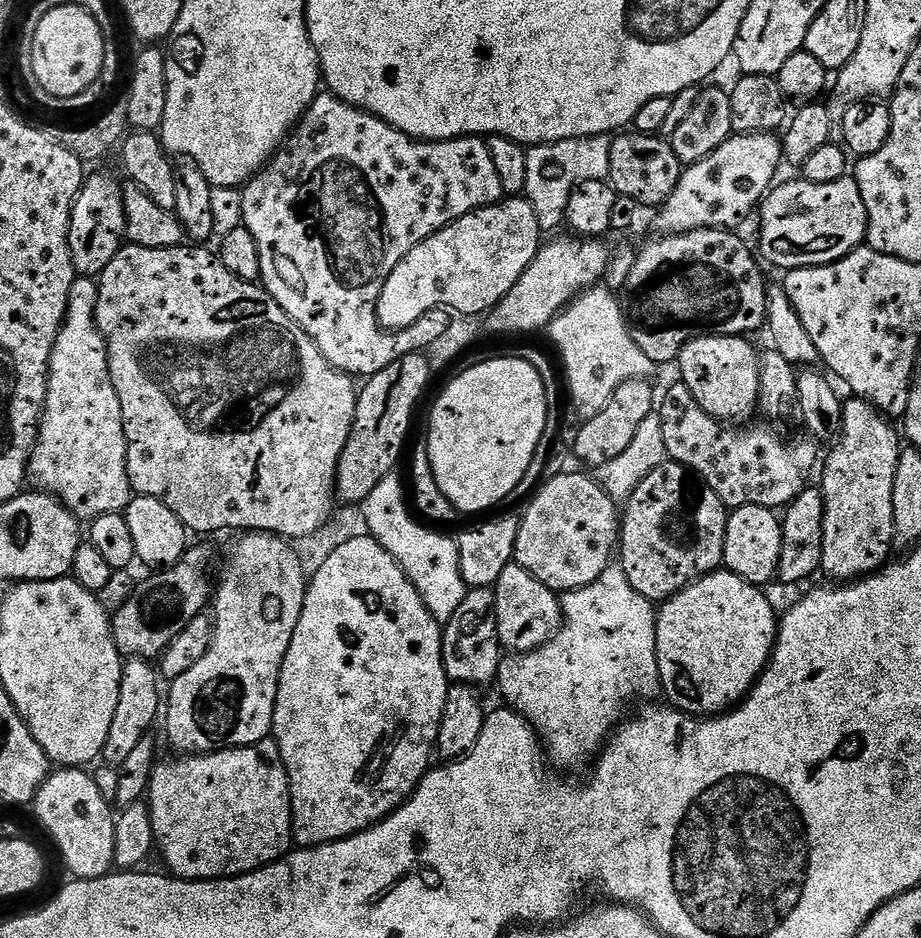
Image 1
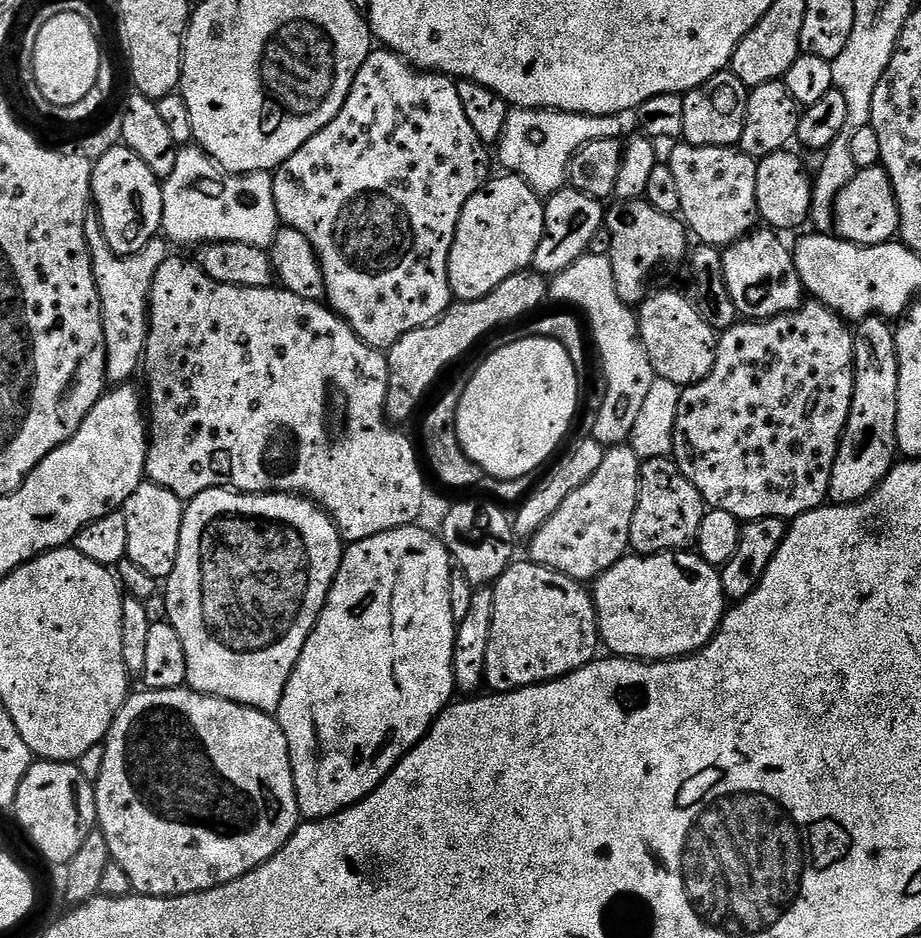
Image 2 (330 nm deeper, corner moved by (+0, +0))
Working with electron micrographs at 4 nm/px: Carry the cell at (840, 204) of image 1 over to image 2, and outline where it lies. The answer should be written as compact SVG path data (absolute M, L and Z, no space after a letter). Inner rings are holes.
M882 166L859 169L842 190L842 194L836 196L835 235L852 244L873 248L875 244L889 243L899 230L898 202L886 170Z

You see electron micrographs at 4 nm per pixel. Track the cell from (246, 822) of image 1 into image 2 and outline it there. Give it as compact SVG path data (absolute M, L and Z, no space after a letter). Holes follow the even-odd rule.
M187 686L174 690L139 691L133 691L118 710L108 739L103 743L106 758L102 758L102 774L98 774L94 781L98 830L106 834L106 846L110 846L112 863L122 866L130 877L133 893L141 896L189 896L234 882L254 871L259 864L265 864L302 823L290 766L290 750L286 746L286 734L282 734L280 729L280 721L275 715L233 700L208 696Z

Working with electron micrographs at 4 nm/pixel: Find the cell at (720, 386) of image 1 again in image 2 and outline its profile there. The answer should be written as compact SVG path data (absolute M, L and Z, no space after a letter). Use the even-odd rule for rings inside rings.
M657 290L638 308L640 340L657 377L681 386L696 384L710 374L716 357L717 333L694 310L687 295Z

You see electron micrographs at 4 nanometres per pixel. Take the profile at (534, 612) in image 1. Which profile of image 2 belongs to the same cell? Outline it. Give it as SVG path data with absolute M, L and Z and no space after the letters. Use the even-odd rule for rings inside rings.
M531 559L513 562L502 575L496 580L492 593L494 594L494 618L490 618L490 642L486 646L486 670L484 671L484 683L493 693L513 692L519 688L529 688L535 684L545 684L551 680L561 680L562 677L570 675L574 670L592 663L597 659L596 648L601 647L600 631L596 625L596 603L592 600L592 592L589 591L581 581L571 580L566 574L550 570L541 564L532 563Z

